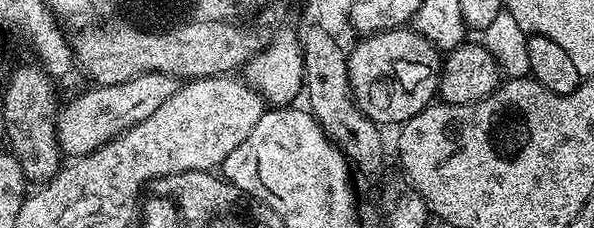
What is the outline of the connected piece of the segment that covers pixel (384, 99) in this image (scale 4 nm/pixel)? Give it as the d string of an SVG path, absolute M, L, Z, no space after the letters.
M407 26L398 27L390 31L378 31L374 35L357 38L352 51L347 52L348 80L352 86L352 98L356 100L358 109L367 119L372 119L378 125L396 123L402 125L410 121L422 109L426 109L437 98L440 89L440 69L442 66L441 52L436 50L426 37Z

